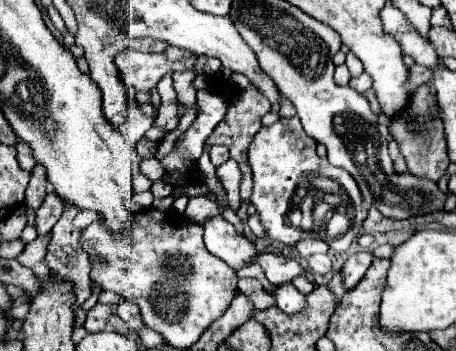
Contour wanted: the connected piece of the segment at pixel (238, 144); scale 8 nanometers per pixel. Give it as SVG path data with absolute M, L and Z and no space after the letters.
M248 86L246 90L238 90L236 94L226 98L226 116L222 118L222 122L214 128L214 132L210 134L210 138L206 140L208 146L214 144L222 144L230 150L230 158L238 162L240 170L242 170L242 184L240 184L240 196L244 202L250 202L250 194L252 194L252 172L248 168L248 144L252 142L254 134L262 128L260 120L262 116L270 112L270 102L260 94L260 90L256 86Z

